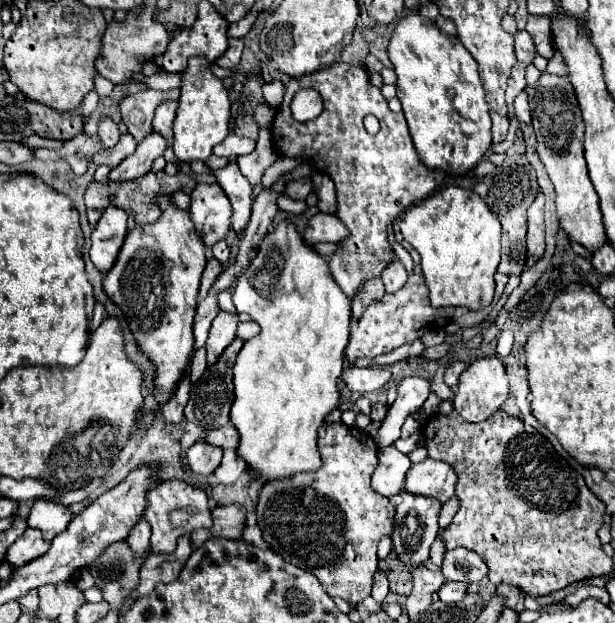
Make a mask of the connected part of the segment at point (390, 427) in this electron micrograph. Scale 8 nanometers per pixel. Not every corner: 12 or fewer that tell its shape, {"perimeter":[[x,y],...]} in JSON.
{"perimeter":[[406,377],[376,435],[380,447],[400,437],[406,417],[430,395],[430,381]]}

